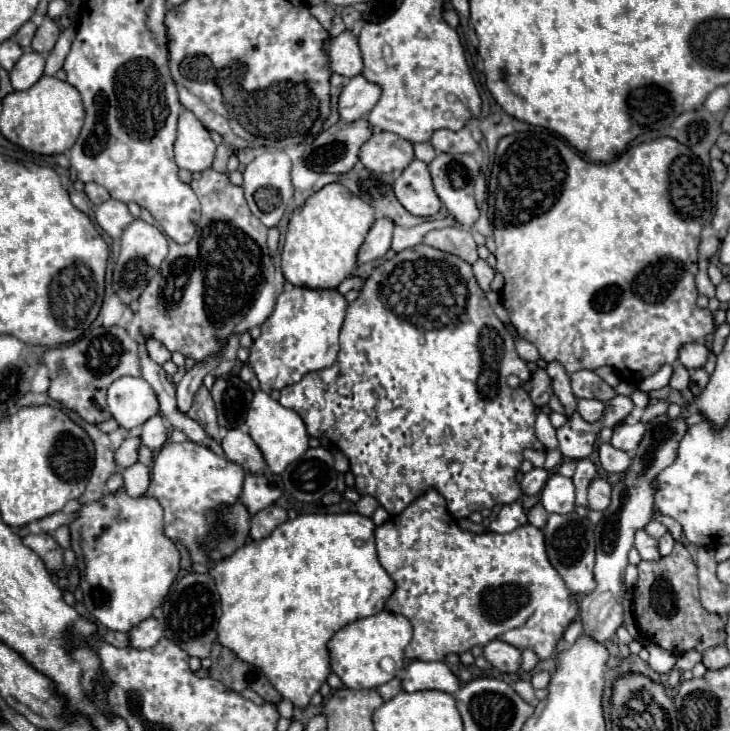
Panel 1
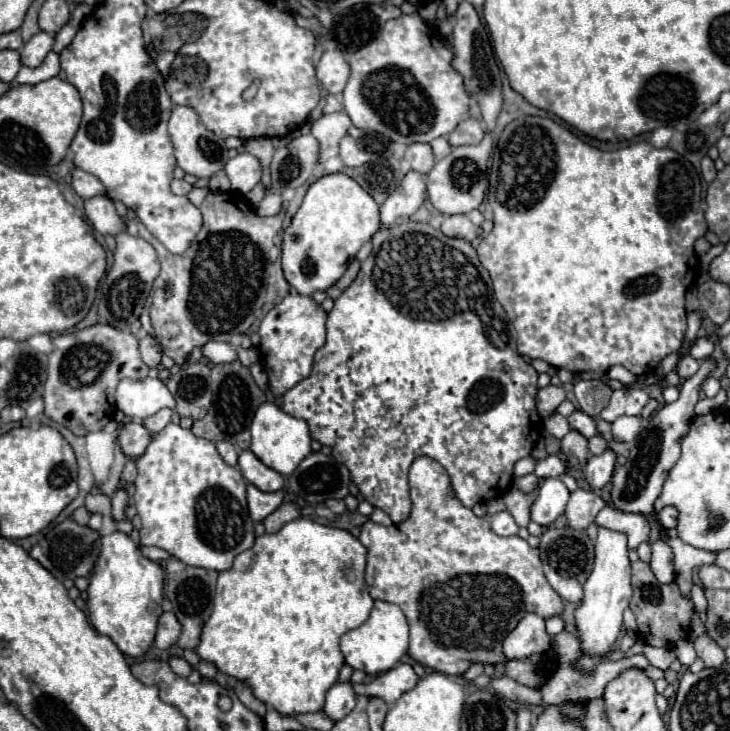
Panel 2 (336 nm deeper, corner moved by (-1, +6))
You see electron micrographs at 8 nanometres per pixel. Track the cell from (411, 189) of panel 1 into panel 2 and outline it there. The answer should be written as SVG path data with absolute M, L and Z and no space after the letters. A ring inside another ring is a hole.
M410 144L406 148L404 160L408 160L412 170L416 170L420 174L430 172L430 168L434 166L434 156L432 156L430 144Z

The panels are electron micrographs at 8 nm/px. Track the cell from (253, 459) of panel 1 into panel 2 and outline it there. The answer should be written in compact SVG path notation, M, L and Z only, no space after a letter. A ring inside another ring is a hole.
M242 450L238 456L238 468L242 472L242 476L254 484L256 488L264 490L264 492L276 492L282 490L284 486L284 478L282 474L278 474L276 470L268 468L266 464L262 464L252 450Z

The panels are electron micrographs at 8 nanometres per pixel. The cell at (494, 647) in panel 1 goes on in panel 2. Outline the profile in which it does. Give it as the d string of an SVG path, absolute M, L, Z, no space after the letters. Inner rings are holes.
M526 614L502 644L506 660L522 660L536 652L546 654L548 650L550 650L550 636L544 630L544 620L534 614Z

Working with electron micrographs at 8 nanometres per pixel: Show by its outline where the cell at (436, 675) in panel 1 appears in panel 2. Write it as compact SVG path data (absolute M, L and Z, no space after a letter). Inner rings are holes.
M400 662L392 670L376 676L370 684L354 684L356 694L366 694L366 696L378 696L386 700L386 704L394 704L404 692L412 690L418 684L418 676L414 668L408 662Z

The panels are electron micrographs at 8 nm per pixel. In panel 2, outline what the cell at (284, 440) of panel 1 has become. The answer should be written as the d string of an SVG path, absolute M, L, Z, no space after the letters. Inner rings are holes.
M264 402L258 406L256 416L252 420L252 444L250 450L272 470L280 472L282 476L290 476L290 472L294 472L294 468L306 458L310 456L312 448L310 448L310 432L306 428L306 422L300 418L294 418L286 412L282 412L282 408L278 408L272 402Z

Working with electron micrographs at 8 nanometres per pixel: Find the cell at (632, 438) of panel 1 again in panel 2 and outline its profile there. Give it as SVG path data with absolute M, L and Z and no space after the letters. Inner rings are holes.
M606 448L602 454L592 454L584 466L584 476L586 482L598 490L602 486L606 486L612 478L614 472L614 464L616 464L616 452L612 448Z

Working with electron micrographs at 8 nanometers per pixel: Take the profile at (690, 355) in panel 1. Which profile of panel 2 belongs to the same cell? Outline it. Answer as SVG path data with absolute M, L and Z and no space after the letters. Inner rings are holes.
M704 336L696 338L696 342L690 348L690 356L696 360L706 360L712 356L712 352L714 352L714 344L710 338L704 338Z

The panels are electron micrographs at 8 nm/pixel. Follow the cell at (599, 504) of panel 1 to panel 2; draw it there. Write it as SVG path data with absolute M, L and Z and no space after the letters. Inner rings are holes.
M578 488L576 492L570 494L570 502L566 506L568 526L578 528L578 530L586 530L604 506L606 506L606 502L594 490Z

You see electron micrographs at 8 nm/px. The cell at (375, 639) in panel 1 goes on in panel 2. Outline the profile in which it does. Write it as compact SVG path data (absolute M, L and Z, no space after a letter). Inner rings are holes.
M376 600L370 618L362 626L346 632L340 638L340 650L348 666L352 666L354 670L362 670L370 676L378 676L394 668L408 650L408 622L402 608L398 608L398 604Z

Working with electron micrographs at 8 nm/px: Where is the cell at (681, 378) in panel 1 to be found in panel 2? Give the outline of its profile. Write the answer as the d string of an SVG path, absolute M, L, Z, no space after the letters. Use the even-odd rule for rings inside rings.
M690 354L682 356L682 358L680 358L680 362L678 362L678 374L680 374L680 378L682 378L682 380L686 380L686 378L694 376L694 374L698 372L698 368L700 368L700 362L698 362L698 360L694 360Z

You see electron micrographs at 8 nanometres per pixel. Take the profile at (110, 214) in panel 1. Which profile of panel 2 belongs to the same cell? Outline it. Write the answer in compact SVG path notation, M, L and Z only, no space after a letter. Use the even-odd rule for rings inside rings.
M106 194L94 196L84 204L92 228L104 236L118 236L124 230L124 218L118 216L114 200Z

